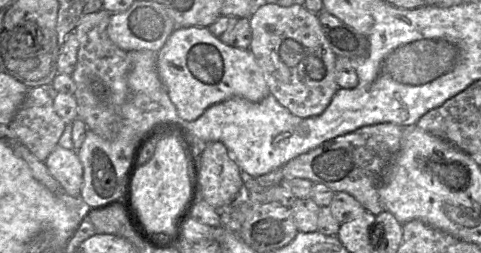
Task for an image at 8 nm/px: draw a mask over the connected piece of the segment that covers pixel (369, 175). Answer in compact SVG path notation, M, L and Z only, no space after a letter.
M381 123L338 136L283 165L284 181L304 178L324 184L335 192L352 195L366 211L379 215L385 211L378 193L380 180L385 168L400 150L404 134L402 126Z

